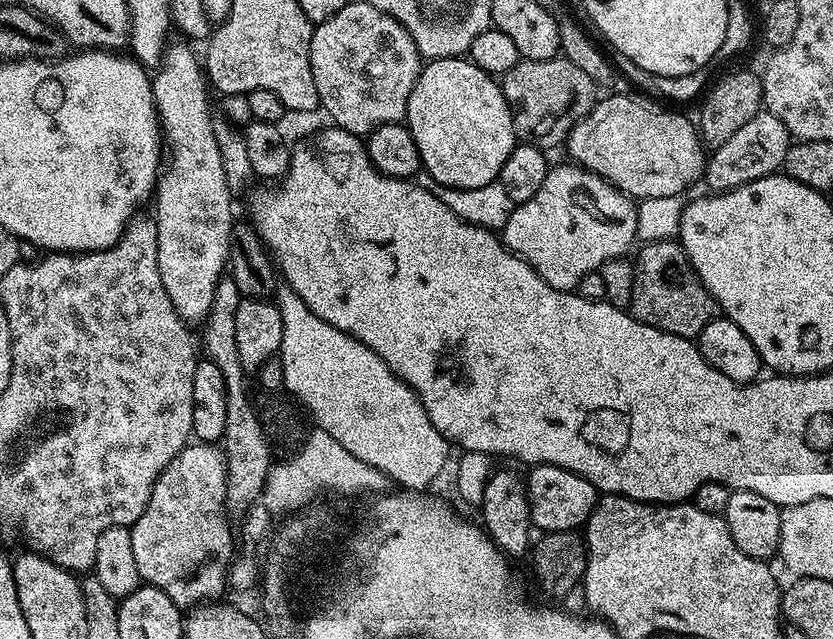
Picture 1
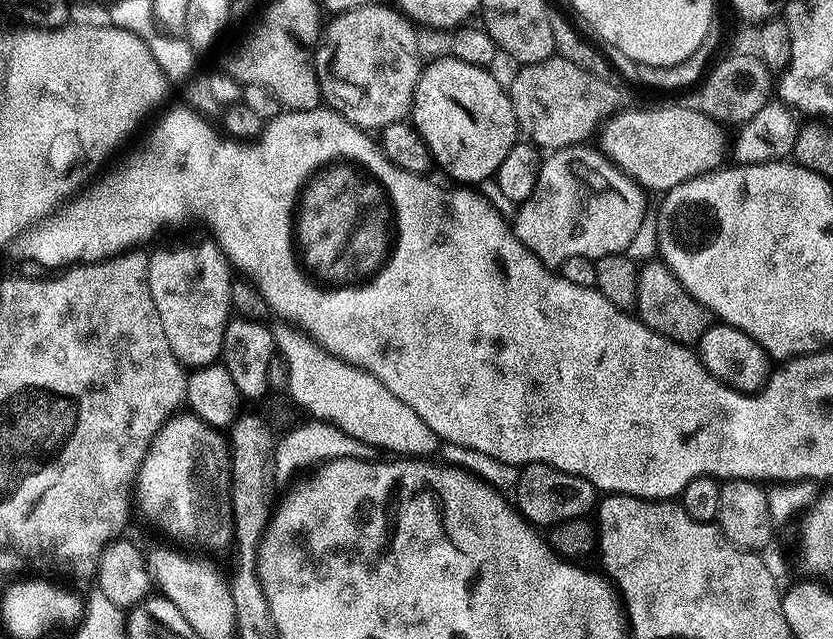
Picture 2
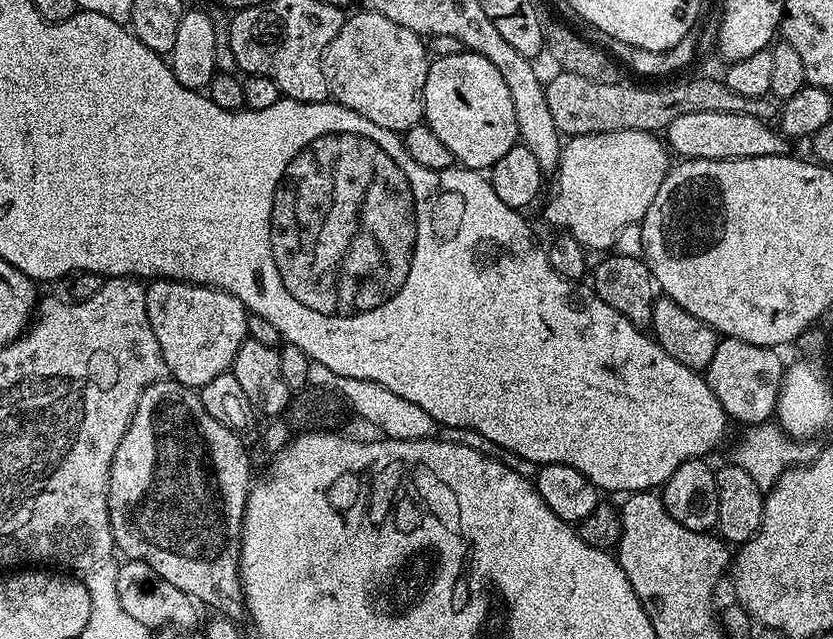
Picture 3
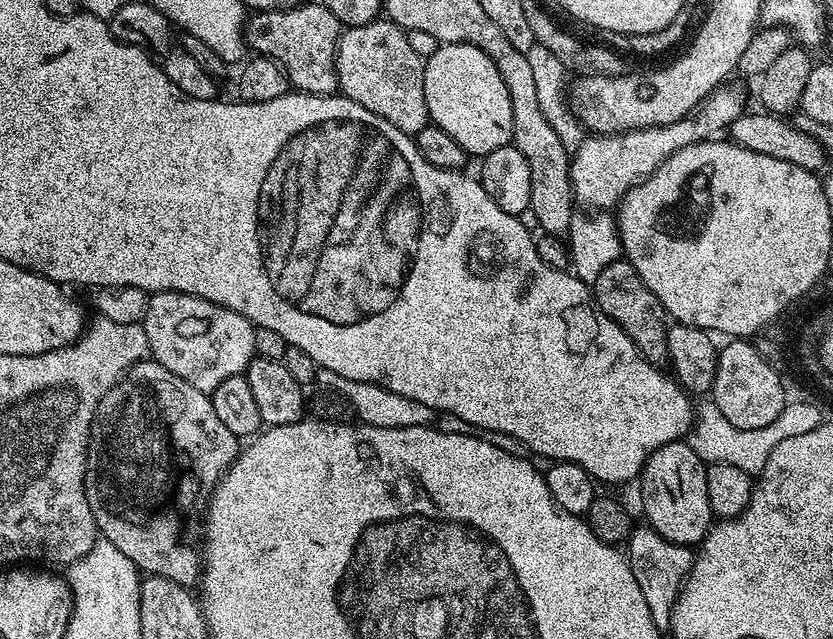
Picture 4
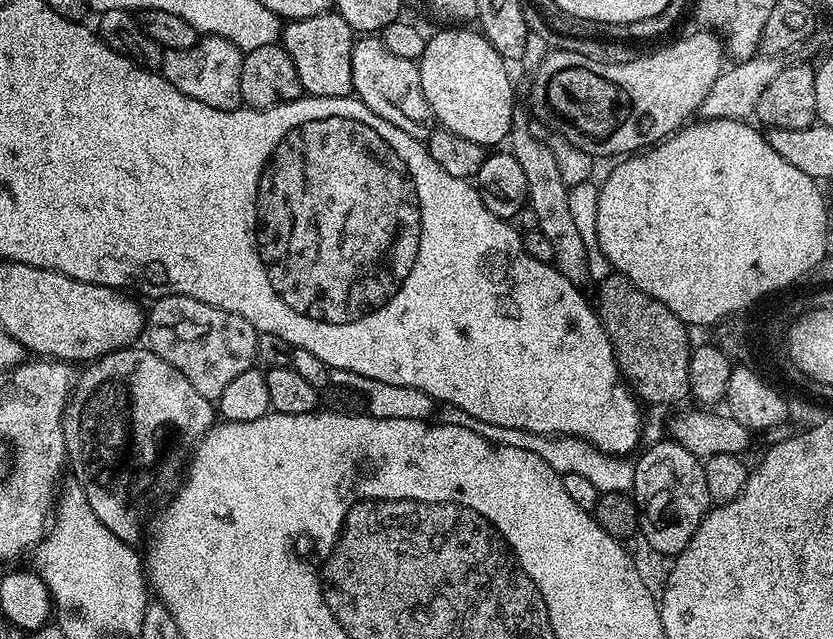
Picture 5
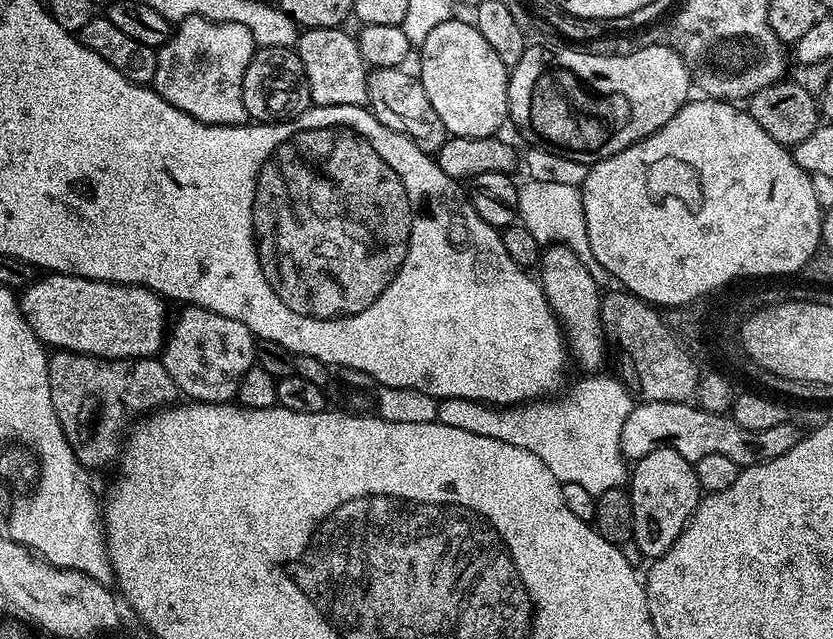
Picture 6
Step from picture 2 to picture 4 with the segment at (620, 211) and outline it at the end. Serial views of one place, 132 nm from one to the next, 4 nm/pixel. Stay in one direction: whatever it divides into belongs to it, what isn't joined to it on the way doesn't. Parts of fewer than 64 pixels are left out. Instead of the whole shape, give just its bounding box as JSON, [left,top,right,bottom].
[571,83,746,210]

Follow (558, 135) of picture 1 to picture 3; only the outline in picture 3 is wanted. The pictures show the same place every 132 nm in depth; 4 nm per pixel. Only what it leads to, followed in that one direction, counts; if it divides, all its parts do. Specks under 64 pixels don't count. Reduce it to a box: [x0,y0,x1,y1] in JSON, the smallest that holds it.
[544,70,782,138]

